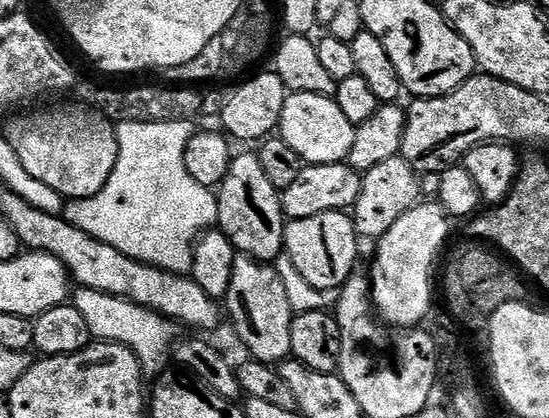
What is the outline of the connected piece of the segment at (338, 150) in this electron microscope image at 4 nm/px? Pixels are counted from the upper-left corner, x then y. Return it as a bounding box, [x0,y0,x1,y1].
[278,92,355,164]

